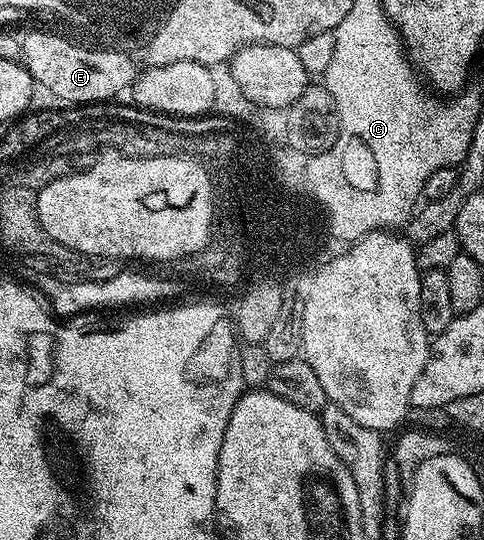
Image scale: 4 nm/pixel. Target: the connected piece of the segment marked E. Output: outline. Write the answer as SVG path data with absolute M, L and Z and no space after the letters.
M29 35L19 40L21 62L32 80L39 83L51 95L64 99L67 105L90 105L103 103L122 96L123 84L131 77L131 64L122 55L106 55L75 51L48 36Z

